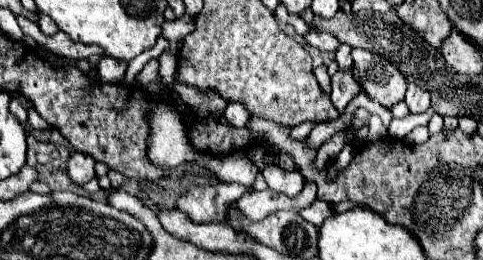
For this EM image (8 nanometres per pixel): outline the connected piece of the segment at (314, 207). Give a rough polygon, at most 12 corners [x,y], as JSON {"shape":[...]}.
{"shape":[[316,199],[308,209],[302,209],[306,221],[316,227],[334,213],[334,207],[324,199]]}

